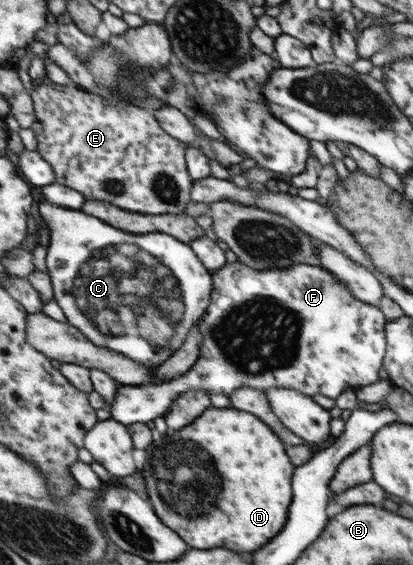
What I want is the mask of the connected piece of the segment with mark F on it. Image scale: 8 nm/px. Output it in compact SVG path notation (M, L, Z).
M242 262L225 263L223 267L219 267L217 271L211 273L213 278L213 291L210 293L209 307L206 309L205 315L197 321L193 327L199 330L201 334L201 343L199 343L199 356L194 361L193 365L187 372L183 373L178 379L171 379L165 383L157 383L153 385L118 385L117 392L113 399L109 401L107 410L110 413L110 418L115 421L122 422L123 425L128 426L135 422L143 422L144 424L151 424L155 417L163 417L170 411L169 405L174 405L175 399L178 399L179 393L187 391L187 389L209 389L209 393L223 393L229 395L233 389L241 388L255 388L259 391L264 391L265 388L281 387L299 390L299 392L307 394L307 396L325 395L335 399L337 396L346 392L347 389L351 390L354 387L363 387L363 385L371 385L377 380L380 380L382 373L383 349L386 349L385 340L383 339L383 325L386 325L385 318L381 310L377 306L367 304L367 302L359 300L355 296L349 294L347 286L337 280L337 276L326 270L321 265L305 265L295 264L290 268L285 269L251 269L250 266L243 265Z

